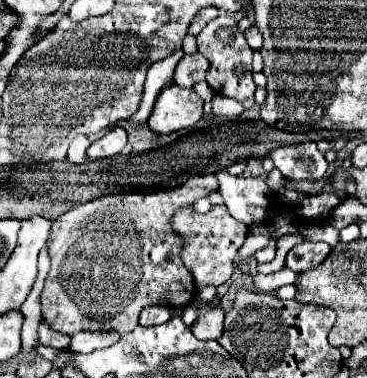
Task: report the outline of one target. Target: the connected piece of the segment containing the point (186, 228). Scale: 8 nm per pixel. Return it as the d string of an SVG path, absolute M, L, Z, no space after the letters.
M190 205L180 207L170 219L172 231L184 241L182 243L182 261L186 269L194 277L194 287L200 291L206 285L220 287L228 281L234 267L234 257L237 257L238 247L244 243L248 233L248 225L230 217L226 205L214 205L208 213L196 213Z

